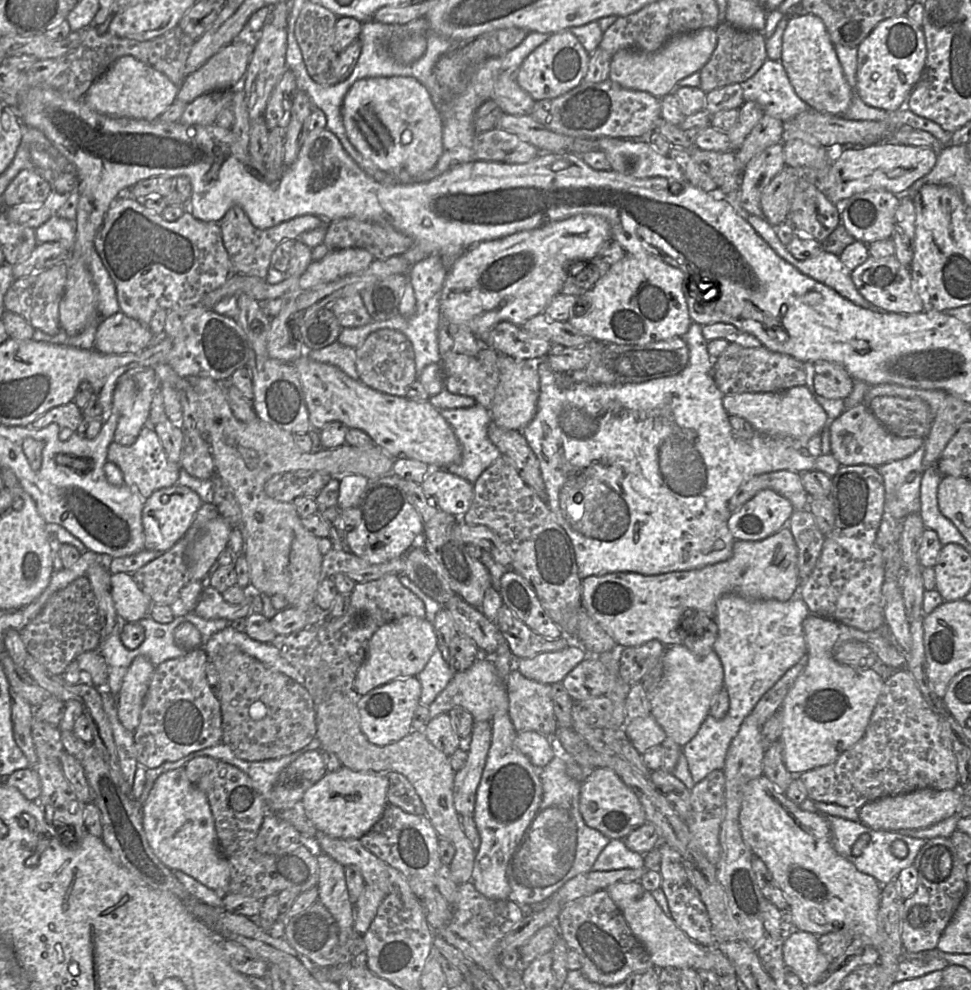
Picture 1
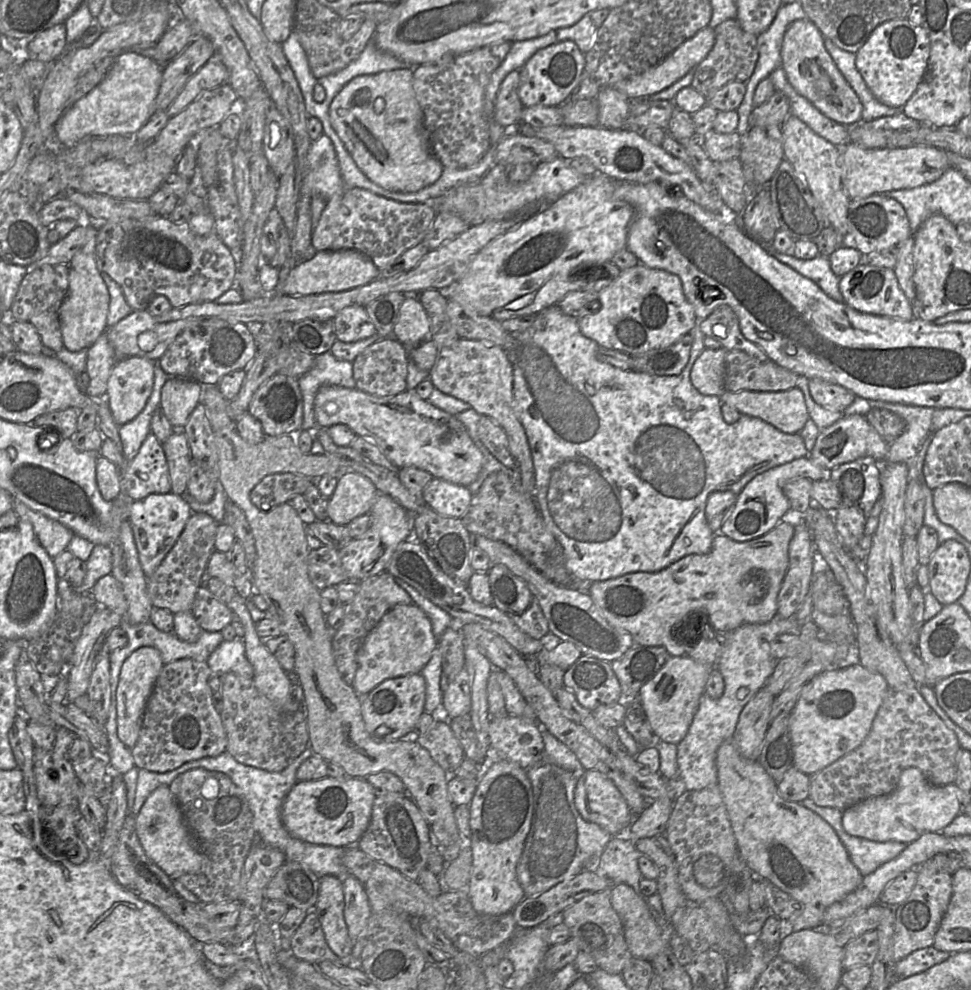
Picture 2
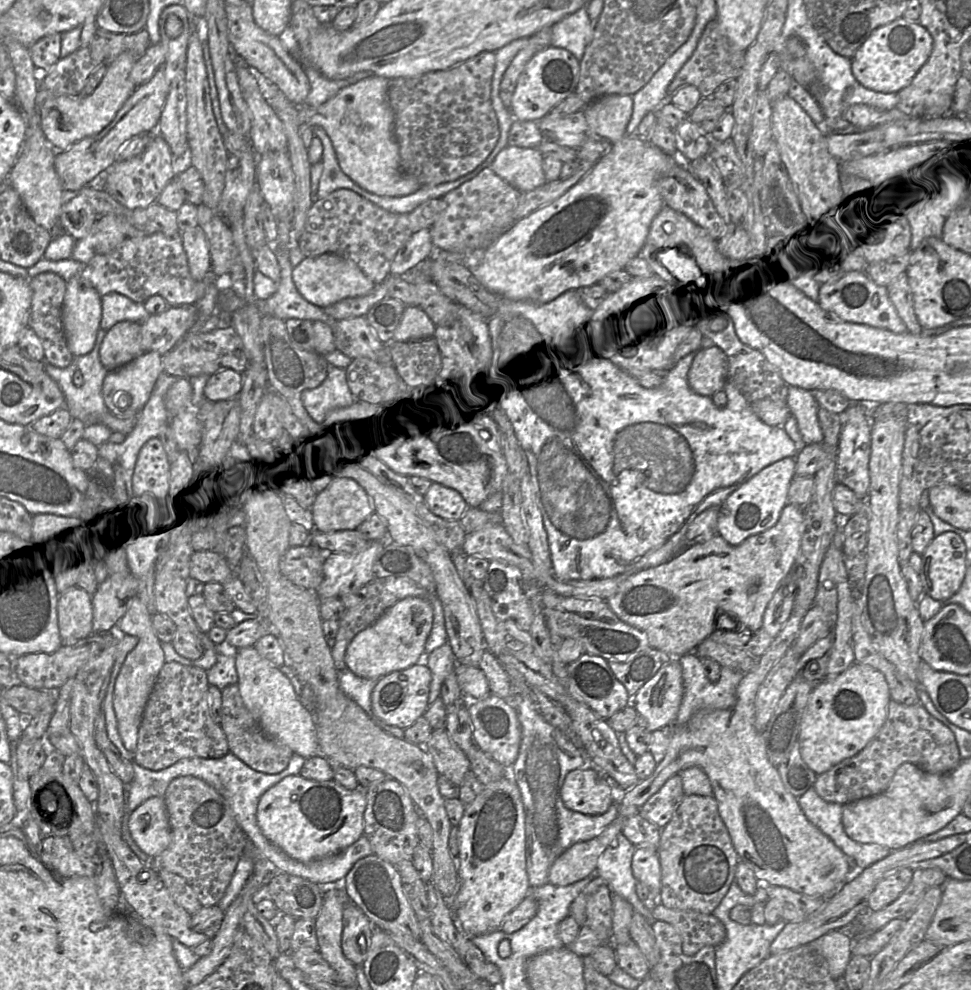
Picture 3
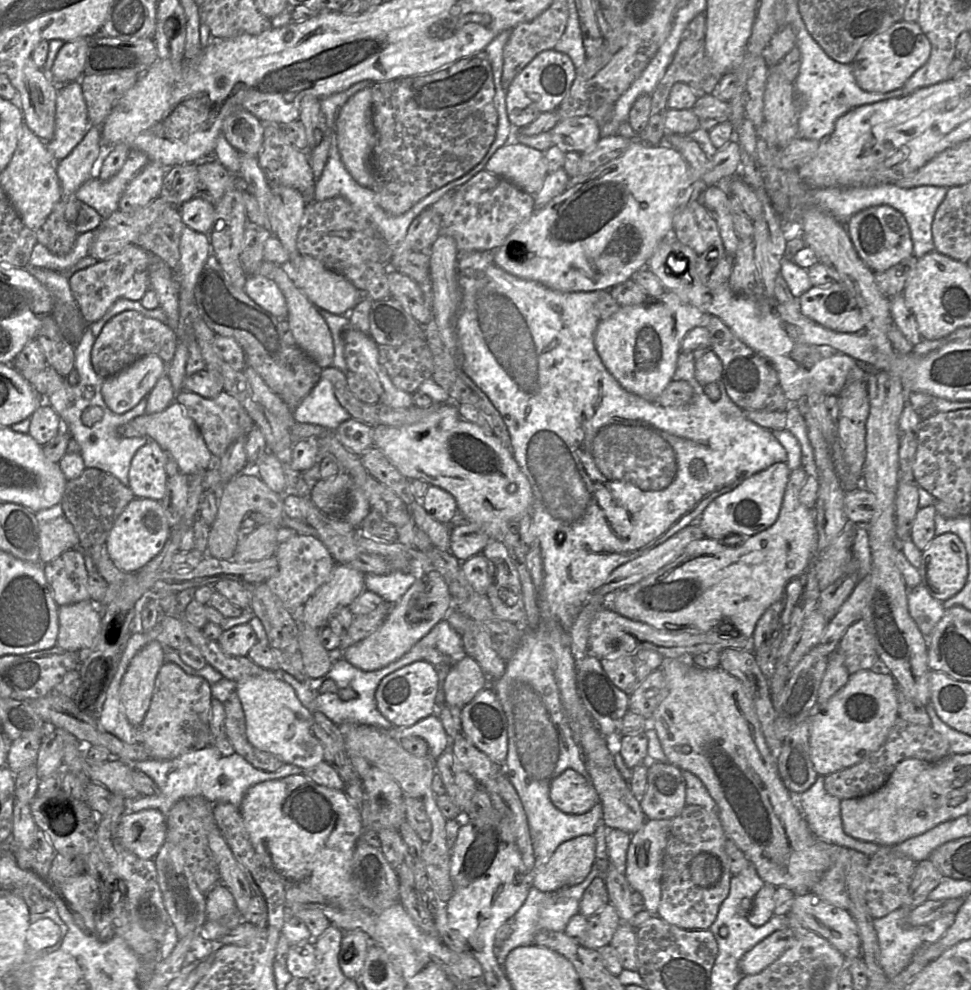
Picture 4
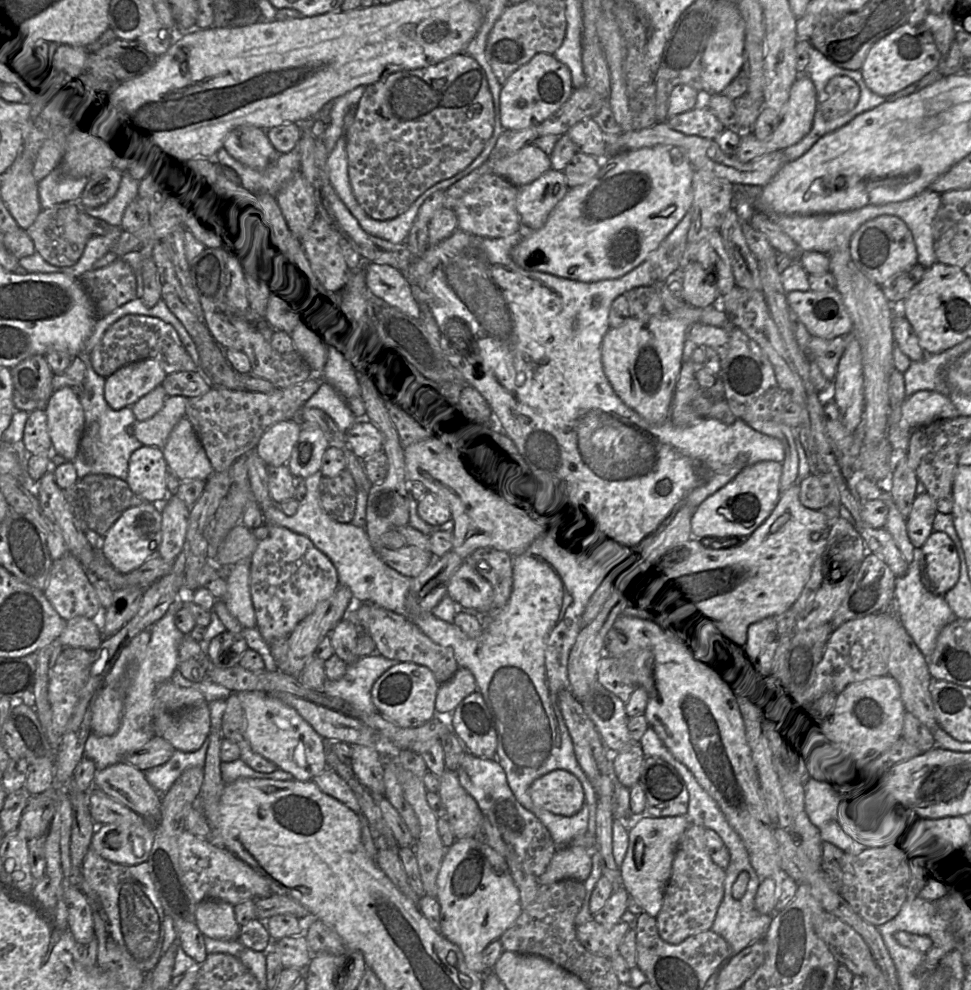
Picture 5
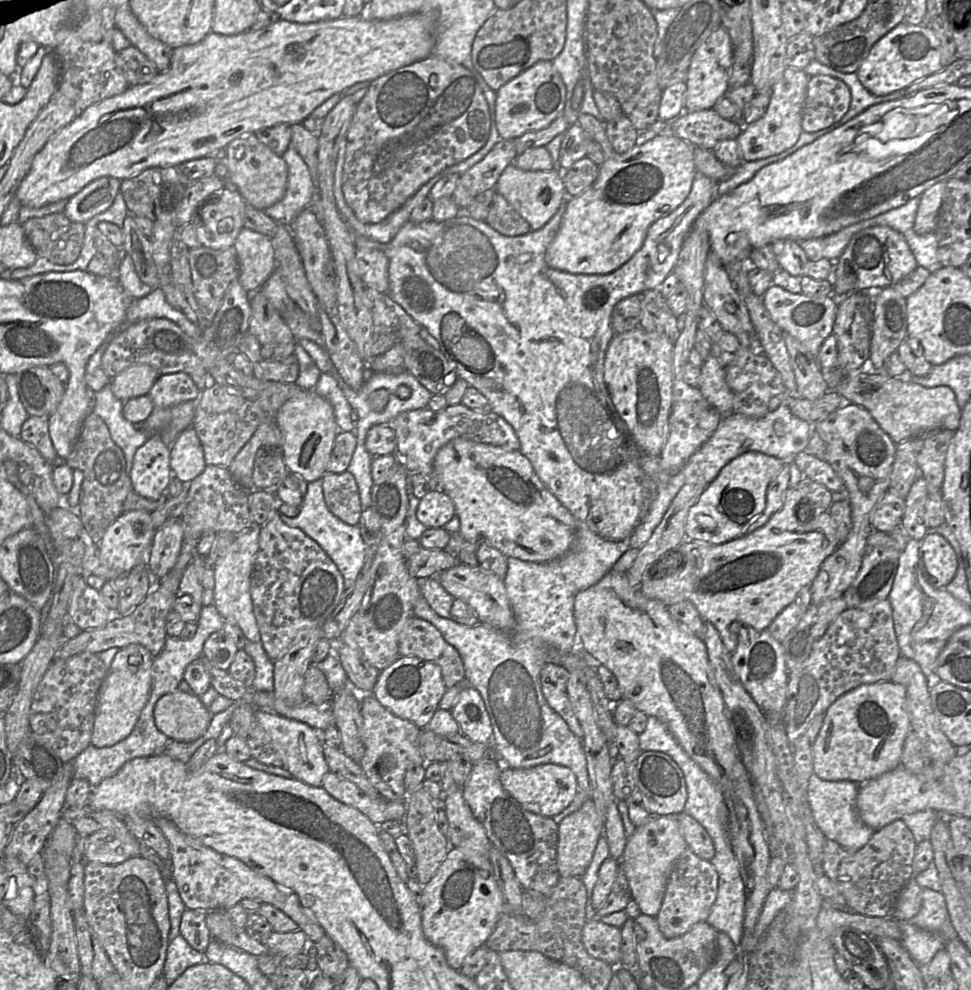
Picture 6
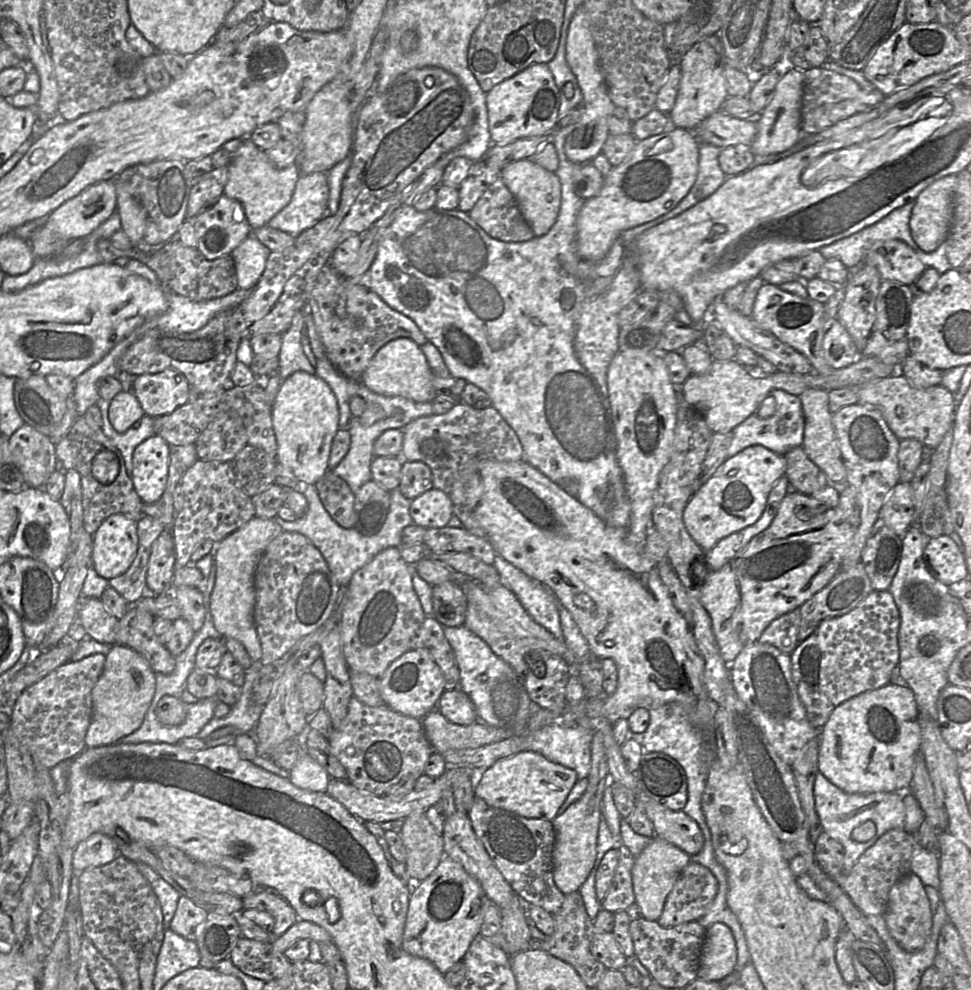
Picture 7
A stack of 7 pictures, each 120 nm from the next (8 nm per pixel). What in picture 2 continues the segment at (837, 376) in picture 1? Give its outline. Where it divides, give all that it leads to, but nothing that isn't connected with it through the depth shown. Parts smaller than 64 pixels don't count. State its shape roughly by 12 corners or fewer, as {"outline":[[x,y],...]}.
{"outline":[[810,379],[813,400],[843,412],[856,398],[847,388]]}

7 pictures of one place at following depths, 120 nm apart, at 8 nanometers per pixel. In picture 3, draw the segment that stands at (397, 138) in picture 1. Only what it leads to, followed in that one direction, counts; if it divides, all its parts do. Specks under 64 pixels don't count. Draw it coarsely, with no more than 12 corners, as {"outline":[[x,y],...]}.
{"outline":[[387,78],[345,87],[303,123],[381,196],[419,190],[400,169]]}

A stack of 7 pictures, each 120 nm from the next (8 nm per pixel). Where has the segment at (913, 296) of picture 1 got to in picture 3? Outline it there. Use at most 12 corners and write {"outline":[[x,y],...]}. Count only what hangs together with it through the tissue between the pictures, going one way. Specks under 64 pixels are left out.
{"outline":[[866,272],[825,284],[819,306],[838,319],[905,333]]}

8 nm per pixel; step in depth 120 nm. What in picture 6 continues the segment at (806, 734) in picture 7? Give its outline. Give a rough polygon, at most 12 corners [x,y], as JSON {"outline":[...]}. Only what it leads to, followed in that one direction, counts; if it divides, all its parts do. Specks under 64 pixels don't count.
{"outline":[[738,626],[735,673],[784,720],[789,676],[768,628]]}

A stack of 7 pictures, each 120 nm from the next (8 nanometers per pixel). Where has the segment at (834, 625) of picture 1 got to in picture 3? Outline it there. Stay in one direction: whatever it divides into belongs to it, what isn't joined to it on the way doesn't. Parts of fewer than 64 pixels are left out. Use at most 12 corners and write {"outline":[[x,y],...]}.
{"outline":[[854,663],[812,690],[797,743],[820,775],[862,751],[891,700]]}

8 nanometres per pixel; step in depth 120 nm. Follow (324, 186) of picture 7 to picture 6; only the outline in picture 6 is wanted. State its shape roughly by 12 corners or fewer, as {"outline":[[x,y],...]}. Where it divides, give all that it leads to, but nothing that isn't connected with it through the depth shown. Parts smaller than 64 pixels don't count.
{"outline":[[295,148],[282,156],[288,166],[286,192],[263,211],[290,226],[311,207],[315,185]]}

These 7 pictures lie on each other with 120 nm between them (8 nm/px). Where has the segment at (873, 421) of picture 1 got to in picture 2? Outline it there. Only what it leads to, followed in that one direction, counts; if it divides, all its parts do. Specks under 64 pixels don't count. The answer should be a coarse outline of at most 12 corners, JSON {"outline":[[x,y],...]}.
{"outline":[[863,415],[823,429],[808,457],[829,470],[889,444]]}

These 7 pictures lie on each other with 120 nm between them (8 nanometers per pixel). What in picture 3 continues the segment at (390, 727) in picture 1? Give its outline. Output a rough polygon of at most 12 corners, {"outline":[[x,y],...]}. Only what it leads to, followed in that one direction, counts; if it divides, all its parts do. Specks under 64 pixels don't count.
{"outline":[[423,661],[380,678],[373,715],[409,728],[428,708]]}

